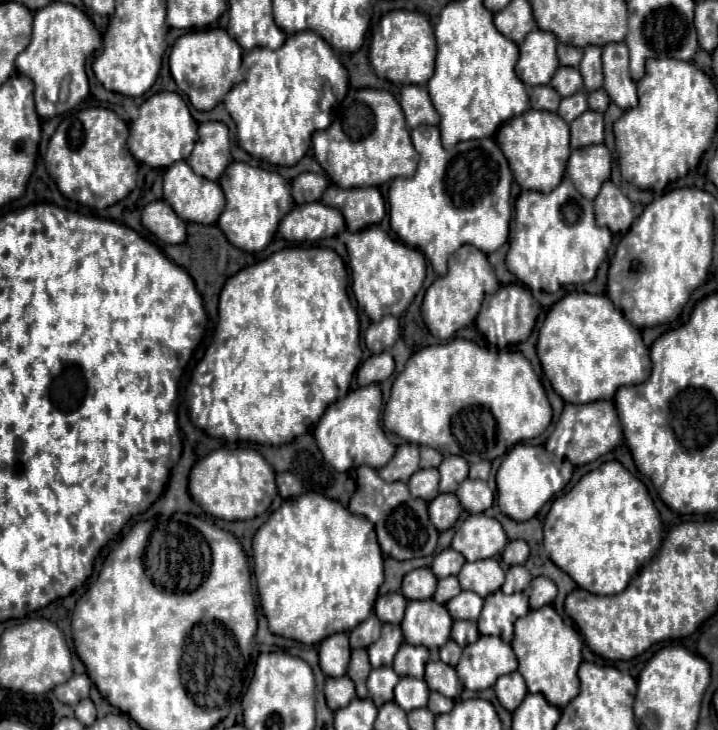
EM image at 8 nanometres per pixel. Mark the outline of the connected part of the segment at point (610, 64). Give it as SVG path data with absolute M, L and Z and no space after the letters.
M623 42L603 48L603 88L609 98L623 110L637 106L637 86L629 76L629 50Z

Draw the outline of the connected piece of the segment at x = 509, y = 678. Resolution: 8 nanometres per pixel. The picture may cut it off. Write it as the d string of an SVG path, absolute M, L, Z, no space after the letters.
M511 672L511 674L501 676L501 678L495 682L493 690L495 690L501 706L507 708L509 712L513 712L513 710L521 704L521 698L525 698L525 694L527 694L525 680L521 678L519 672Z

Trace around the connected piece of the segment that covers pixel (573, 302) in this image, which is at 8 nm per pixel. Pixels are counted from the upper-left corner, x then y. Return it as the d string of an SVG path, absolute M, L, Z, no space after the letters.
M569 292L559 302L551 306L547 318L539 330L537 354L543 366L545 376L551 380L555 392L573 404L595 402L597 398L613 398L619 386L641 384L651 374L651 358L649 348L641 340L641 330L625 320L621 310L603 296L603 294L587 294L587 292Z

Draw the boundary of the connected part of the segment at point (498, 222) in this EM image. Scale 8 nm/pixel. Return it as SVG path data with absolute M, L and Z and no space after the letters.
M437 126L413 128L411 140L419 152L417 172L411 178L395 178L389 188L391 230L399 240L421 250L439 276L445 274L449 256L463 244L477 246L485 254L501 248L509 234L513 174L497 142L481 138L445 150Z

